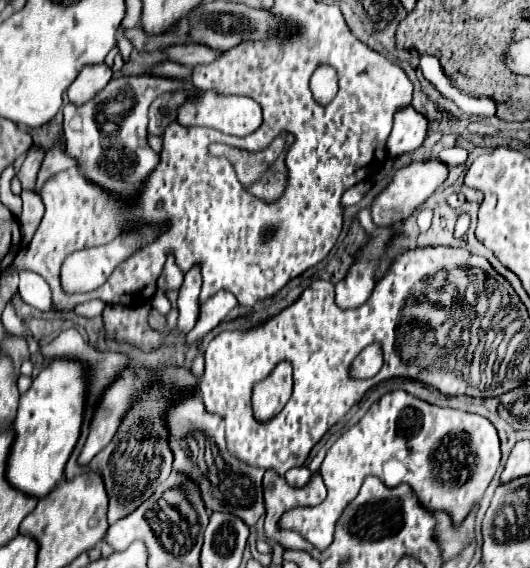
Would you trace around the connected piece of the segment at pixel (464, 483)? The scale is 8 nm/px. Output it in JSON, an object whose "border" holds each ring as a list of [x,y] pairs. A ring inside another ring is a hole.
{"border":[[[390,391],[382,395],[368,409],[368,413],[328,449],[320,467],[322,481],[328,489],[328,497],[324,499],[324,503],[316,507],[292,509],[284,513],[280,519],[280,527],[282,529],[288,527],[302,533],[312,545],[316,545],[322,551],[334,539],[336,519],[340,519],[344,507],[352,503],[352,499],[358,495],[360,485],[368,475],[380,477],[388,487],[408,483],[418,495],[418,501],[422,503],[422,507],[446,511],[454,519],[454,523],[460,523],[468,515],[470,505],[484,495],[498,465],[500,465],[500,439],[494,425],[486,417],[458,411],[458,409],[444,409],[444,407],[426,403],[406,391]]]}

